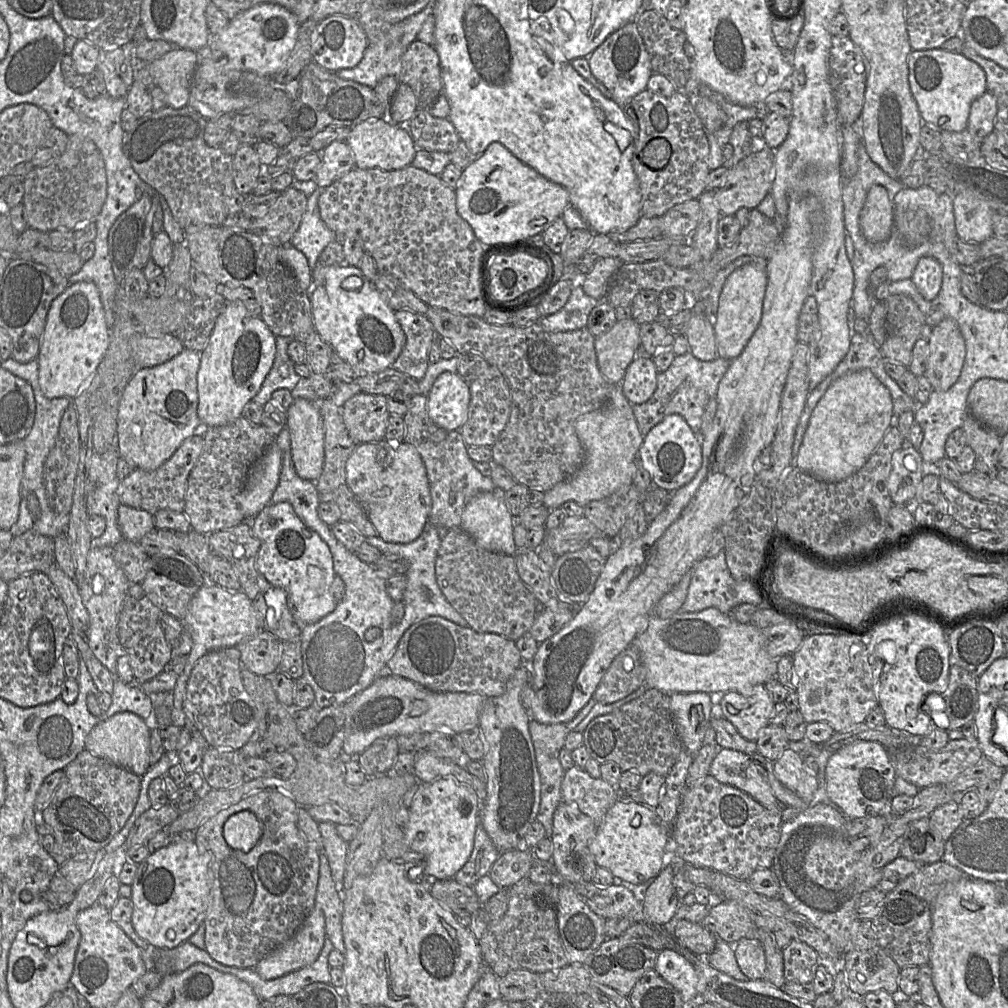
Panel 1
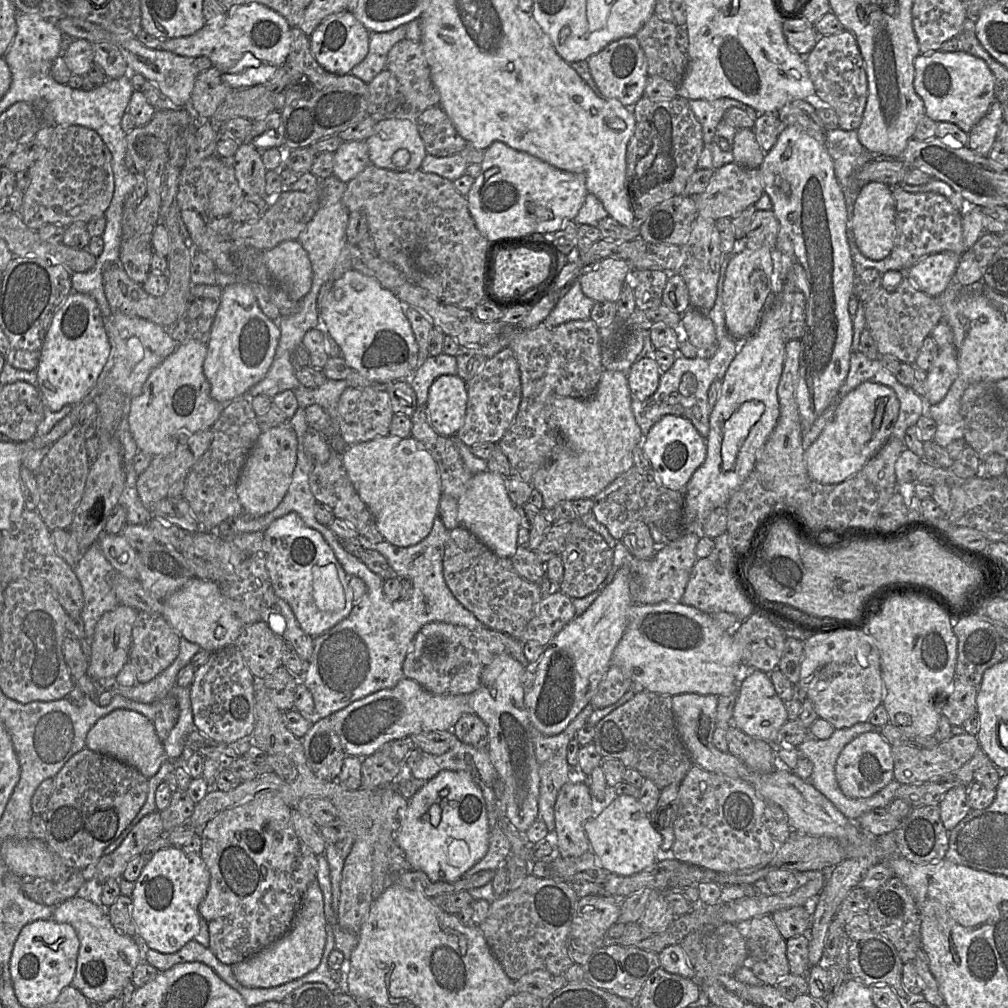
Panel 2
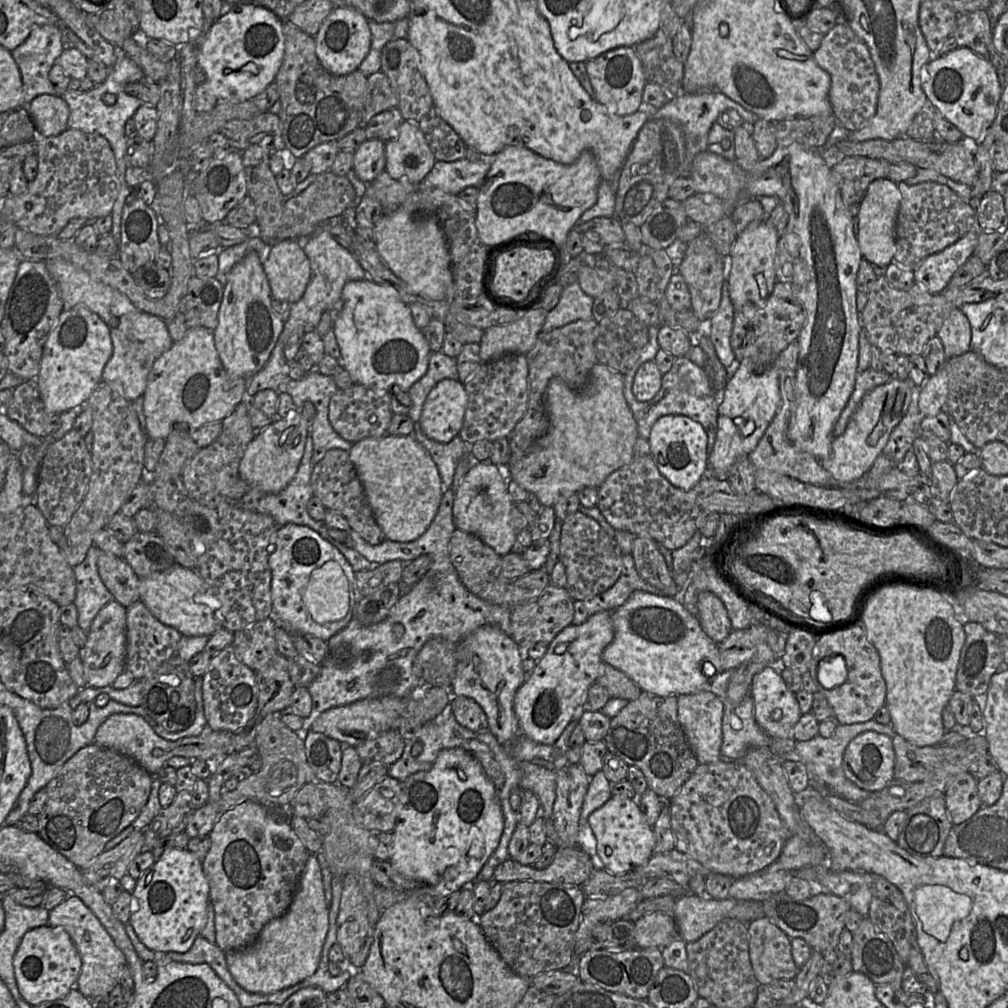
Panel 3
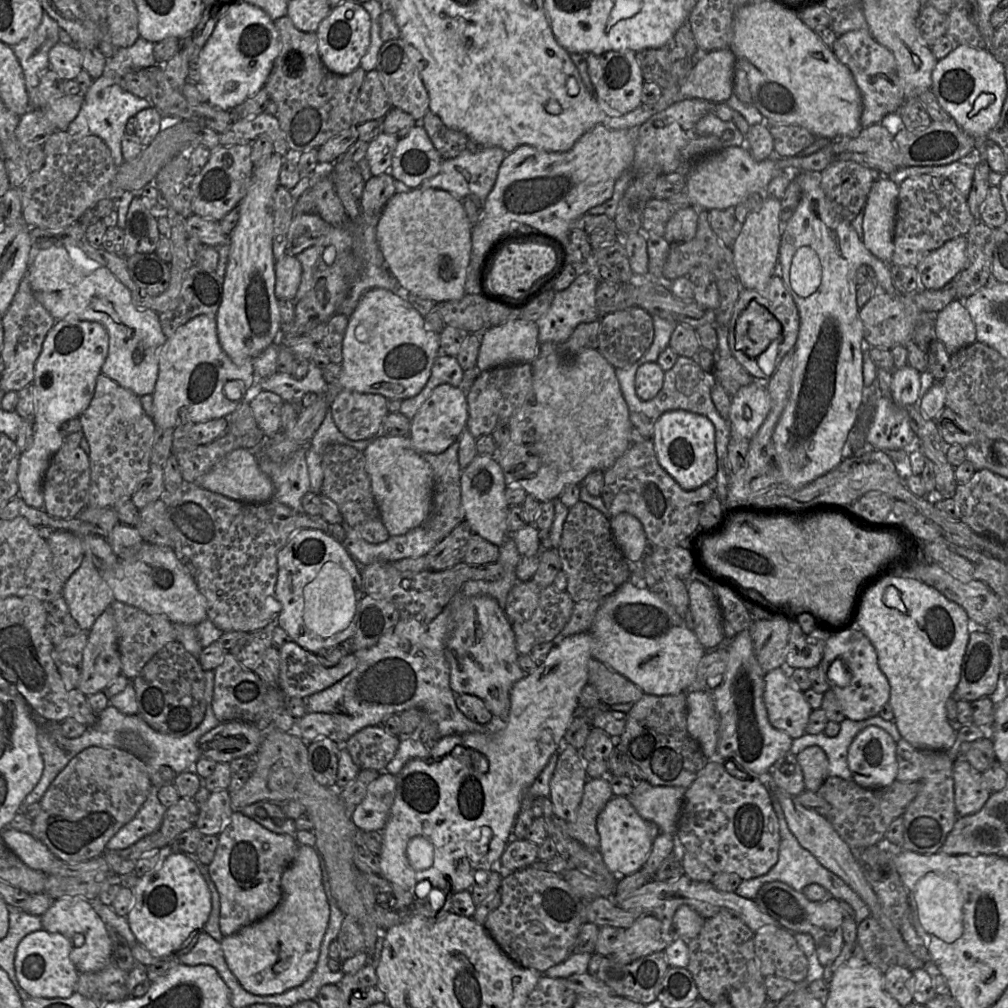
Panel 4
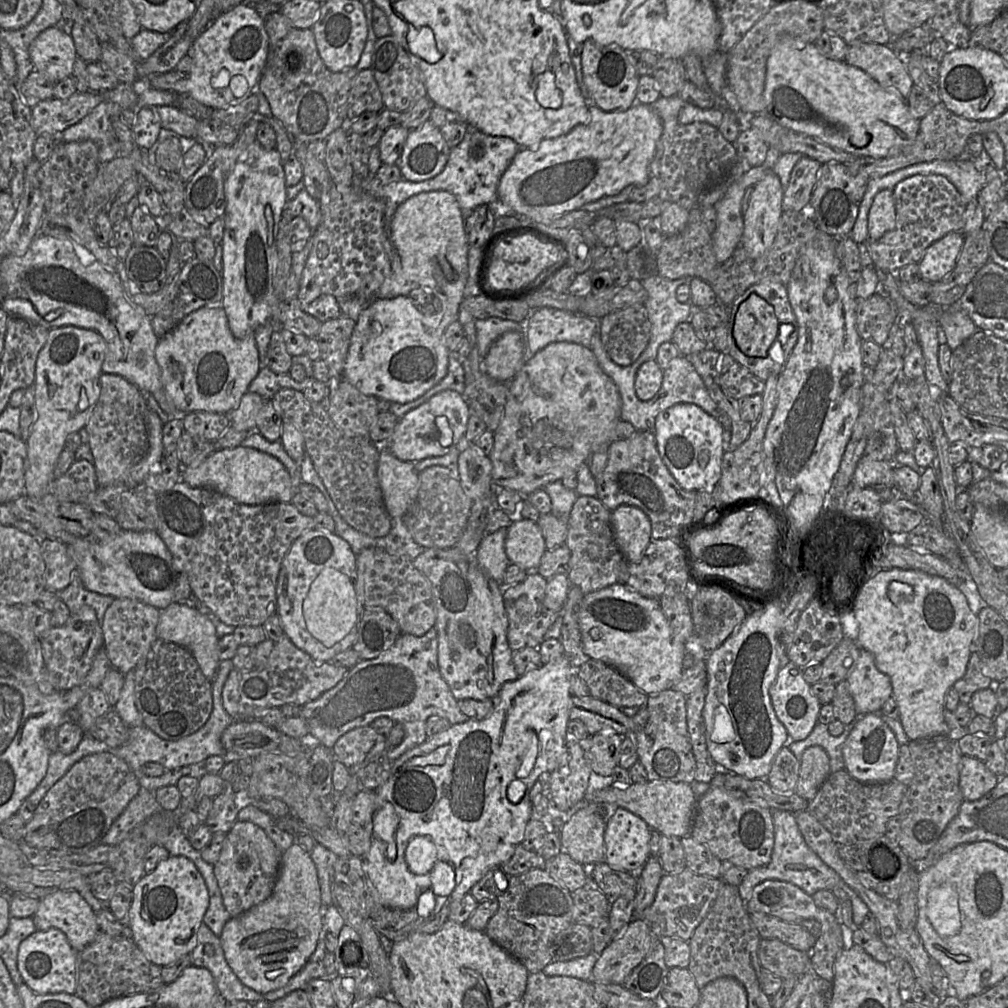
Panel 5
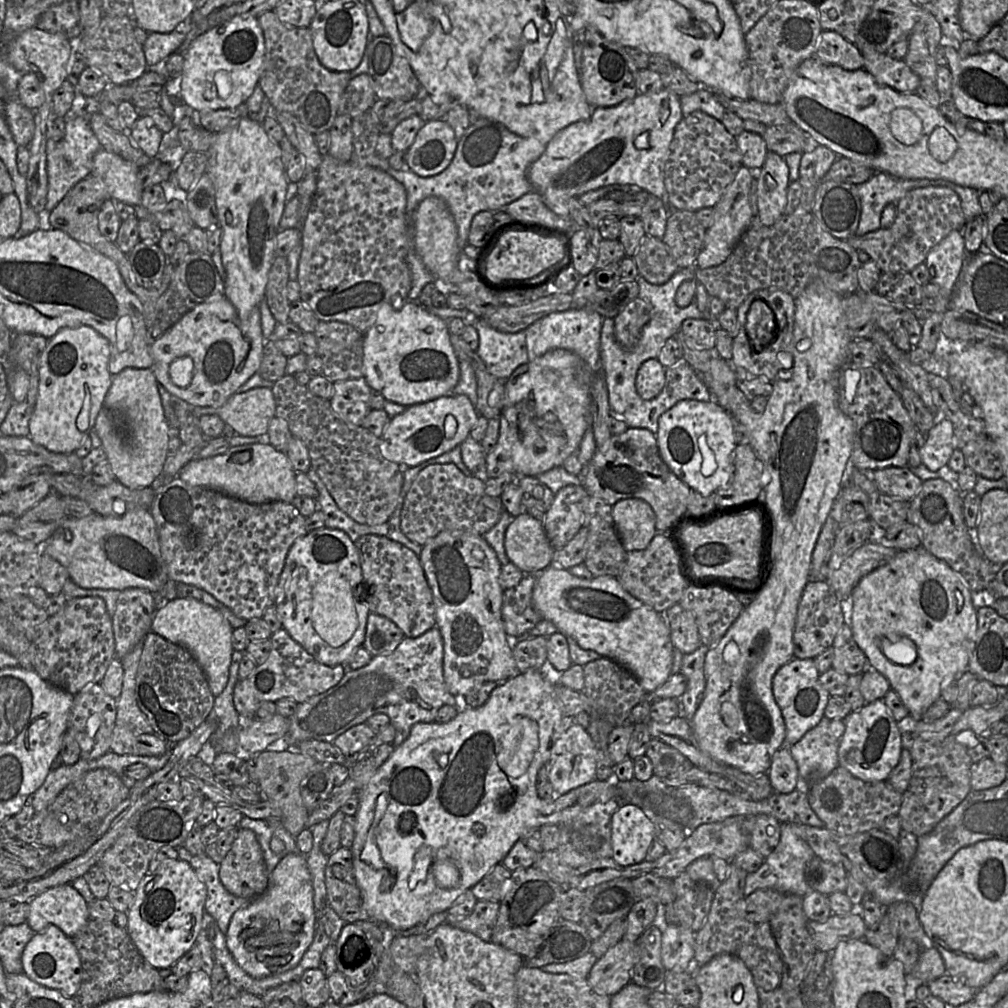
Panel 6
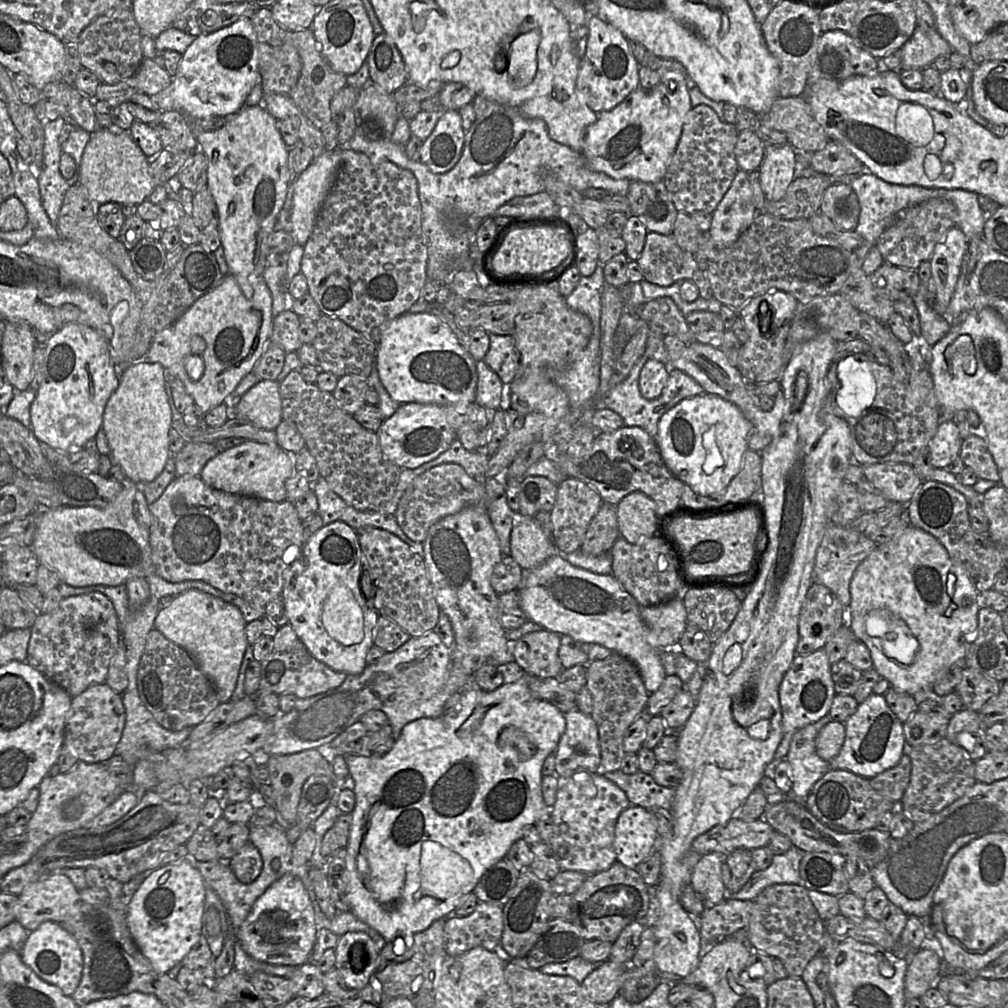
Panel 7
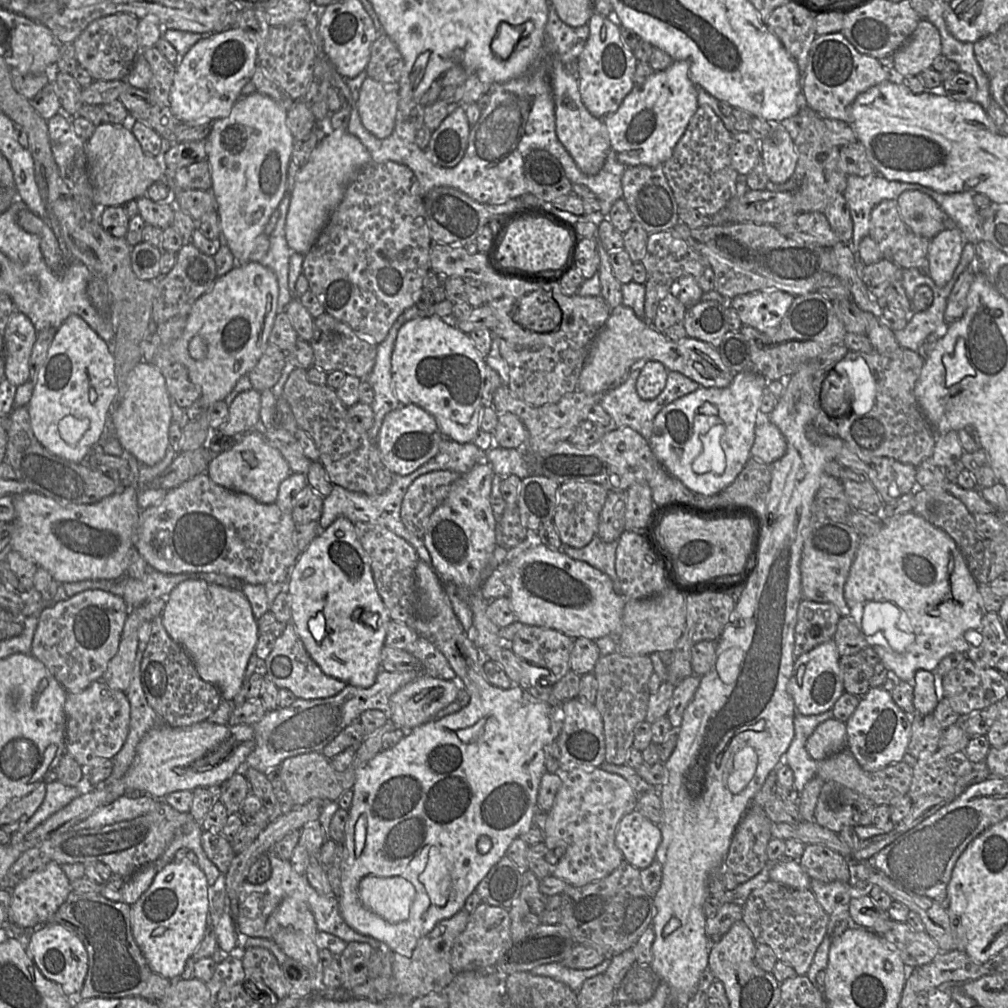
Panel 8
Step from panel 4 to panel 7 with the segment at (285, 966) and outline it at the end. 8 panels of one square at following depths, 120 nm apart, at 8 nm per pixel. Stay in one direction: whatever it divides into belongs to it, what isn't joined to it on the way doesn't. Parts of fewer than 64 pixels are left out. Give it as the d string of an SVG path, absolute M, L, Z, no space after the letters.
M285 874L271 884L256 900L249 915L237 929L237 940L252 958L273 965L300 966L310 960L316 941L314 908L303 883L291 874Z

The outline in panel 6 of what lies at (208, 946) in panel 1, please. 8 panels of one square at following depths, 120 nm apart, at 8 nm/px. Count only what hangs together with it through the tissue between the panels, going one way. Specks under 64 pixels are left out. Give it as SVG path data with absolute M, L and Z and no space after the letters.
M238 827L231 849L219 864L219 878L231 894L254 899L269 883L269 873L255 833Z

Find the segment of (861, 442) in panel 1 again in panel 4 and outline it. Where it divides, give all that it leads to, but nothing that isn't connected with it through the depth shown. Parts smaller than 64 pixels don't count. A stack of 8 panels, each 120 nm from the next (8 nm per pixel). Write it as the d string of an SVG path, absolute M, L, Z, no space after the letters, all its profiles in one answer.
M906 364L892 372L891 395L894 403L906 408L917 404L921 397L921 373Z

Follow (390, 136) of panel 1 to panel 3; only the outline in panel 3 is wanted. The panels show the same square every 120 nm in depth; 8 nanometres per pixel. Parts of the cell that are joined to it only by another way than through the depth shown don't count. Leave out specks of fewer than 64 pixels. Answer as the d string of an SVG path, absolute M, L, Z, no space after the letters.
M404 120L395 138L385 142L386 167L385 170L394 178L406 178L414 185L420 185L426 175L432 170L436 158L426 141L424 133L417 121Z

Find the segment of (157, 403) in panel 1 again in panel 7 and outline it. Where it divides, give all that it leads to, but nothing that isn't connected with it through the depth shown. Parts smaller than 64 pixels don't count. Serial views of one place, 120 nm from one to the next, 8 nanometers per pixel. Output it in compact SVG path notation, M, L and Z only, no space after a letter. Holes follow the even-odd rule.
M232 274L223 276L211 292L197 299L173 325L155 333L147 351L146 360L160 363L168 375L179 378L202 414L220 405L235 390L243 377L253 370L270 341L271 292L263 275L251 274L248 280L254 290L252 298L245 297ZM193 335L200 335L206 343L200 355L204 371L197 381L190 380L184 368L185 358L192 355L190 339Z

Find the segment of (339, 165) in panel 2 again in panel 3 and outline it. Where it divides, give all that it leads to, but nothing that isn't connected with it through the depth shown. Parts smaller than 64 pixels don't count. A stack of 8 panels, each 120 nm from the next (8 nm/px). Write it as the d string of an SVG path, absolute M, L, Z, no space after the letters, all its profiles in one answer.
M367 139L354 151L353 170L357 177L369 184L386 167L385 142Z

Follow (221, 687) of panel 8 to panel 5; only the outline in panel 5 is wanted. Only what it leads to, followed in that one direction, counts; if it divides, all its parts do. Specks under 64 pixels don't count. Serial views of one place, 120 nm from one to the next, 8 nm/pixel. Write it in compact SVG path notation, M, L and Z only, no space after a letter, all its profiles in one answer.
M173 602L160 612L159 622L156 627L157 637L173 642L190 651L204 676L211 682L216 677L221 662L217 648L220 638L216 634L213 623L199 612L194 605Z

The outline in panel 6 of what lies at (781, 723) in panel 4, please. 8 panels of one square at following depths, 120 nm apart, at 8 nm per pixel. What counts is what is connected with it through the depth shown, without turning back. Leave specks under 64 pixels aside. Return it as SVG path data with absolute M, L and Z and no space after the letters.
M793 658L780 667L772 679L773 696L781 710L786 728L786 746L791 746L798 742L824 716L824 709L830 695L819 683L819 676L820 674L814 665L813 659Z

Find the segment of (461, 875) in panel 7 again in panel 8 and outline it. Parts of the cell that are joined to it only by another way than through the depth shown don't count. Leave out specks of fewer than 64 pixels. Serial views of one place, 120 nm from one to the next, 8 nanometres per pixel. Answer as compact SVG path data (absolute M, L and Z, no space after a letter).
M431 846L428 854L426 867L423 872L419 874L419 880L422 883L425 892L429 896L431 902L436 906L442 907L445 906L445 904L447 903L449 896L449 887L447 887L448 895L444 896L440 892L440 884L445 876L450 876L449 873L449 863L447 859L443 856L441 851L436 846Z

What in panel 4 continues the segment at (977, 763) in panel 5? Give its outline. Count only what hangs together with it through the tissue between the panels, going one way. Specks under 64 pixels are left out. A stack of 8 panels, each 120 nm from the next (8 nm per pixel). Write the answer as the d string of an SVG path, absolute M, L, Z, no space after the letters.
M959 755L954 761L953 779L954 803L958 816L977 813L991 795L982 773Z

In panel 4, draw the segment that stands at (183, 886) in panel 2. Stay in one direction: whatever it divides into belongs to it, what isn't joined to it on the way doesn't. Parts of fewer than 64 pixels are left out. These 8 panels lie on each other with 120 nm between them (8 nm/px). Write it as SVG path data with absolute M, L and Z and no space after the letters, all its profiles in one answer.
M184 853L164 855L160 864L140 877L126 916L139 944L157 958L178 958L196 944L211 912L211 893L194 861Z

